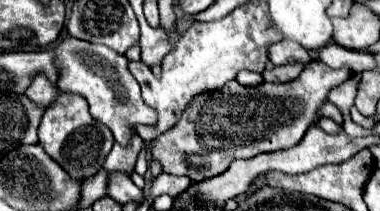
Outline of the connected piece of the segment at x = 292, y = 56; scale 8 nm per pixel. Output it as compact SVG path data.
M282 40L282 42L276 42L268 48L268 56L270 56L270 62L274 66L284 66L284 64L310 64L312 62L312 56L308 50L304 48L298 48L298 44L290 44L290 40Z

